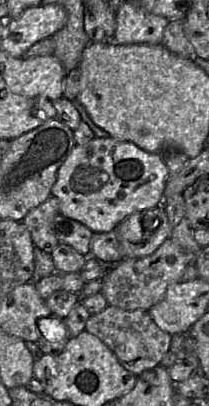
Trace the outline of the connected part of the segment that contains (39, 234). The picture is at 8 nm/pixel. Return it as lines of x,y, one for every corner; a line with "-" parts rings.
50,195
23,218
23,224
29,231
34,246
50,254
59,244
52,229
53,220
60,213
59,206
59,200

